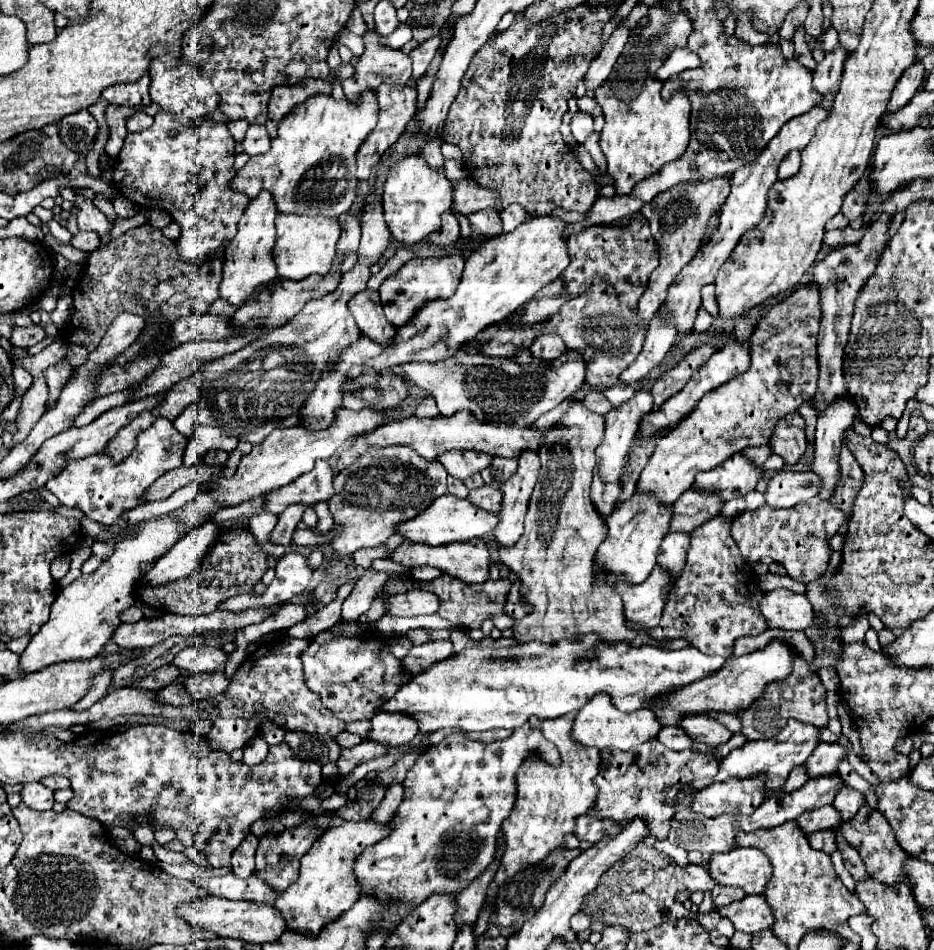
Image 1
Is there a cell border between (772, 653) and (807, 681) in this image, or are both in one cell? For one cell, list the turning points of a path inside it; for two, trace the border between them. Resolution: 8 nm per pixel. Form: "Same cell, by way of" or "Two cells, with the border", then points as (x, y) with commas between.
Two cells, with the border (751, 706), (753, 702), (760, 701), (764, 697), (766, 687), (769, 684), (786, 681), (789, 674), (792, 674), (794, 657), (797, 652)

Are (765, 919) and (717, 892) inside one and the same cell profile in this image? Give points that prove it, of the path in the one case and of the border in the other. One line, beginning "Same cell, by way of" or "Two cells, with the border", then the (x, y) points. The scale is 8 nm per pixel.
Two cells, with the border (716, 907), (727, 906), (728, 903), (742, 900), (746, 895)

